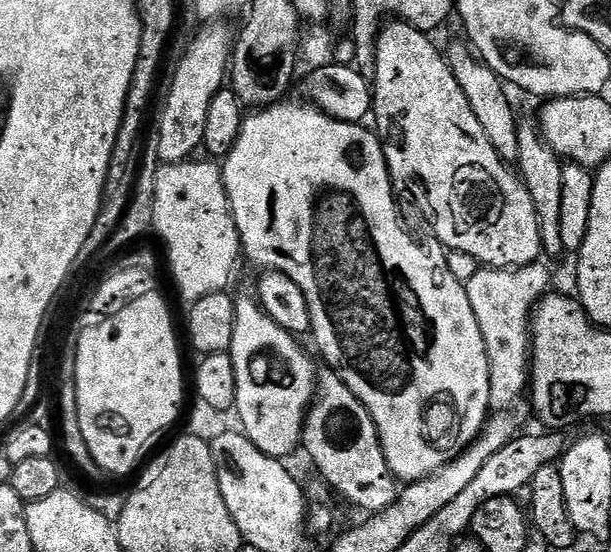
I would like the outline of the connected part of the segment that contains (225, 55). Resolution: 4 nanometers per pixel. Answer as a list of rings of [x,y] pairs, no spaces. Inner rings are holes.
[[[207,26],[193,40],[193,45],[185,52],[181,65],[177,68],[177,77],[169,88],[169,97],[165,100],[165,113],[161,116],[159,131],[158,161],[166,164],[180,164],[194,155],[196,148],[205,143],[207,130],[207,110],[220,88],[226,87],[227,73],[231,68],[231,32],[221,26]]]

